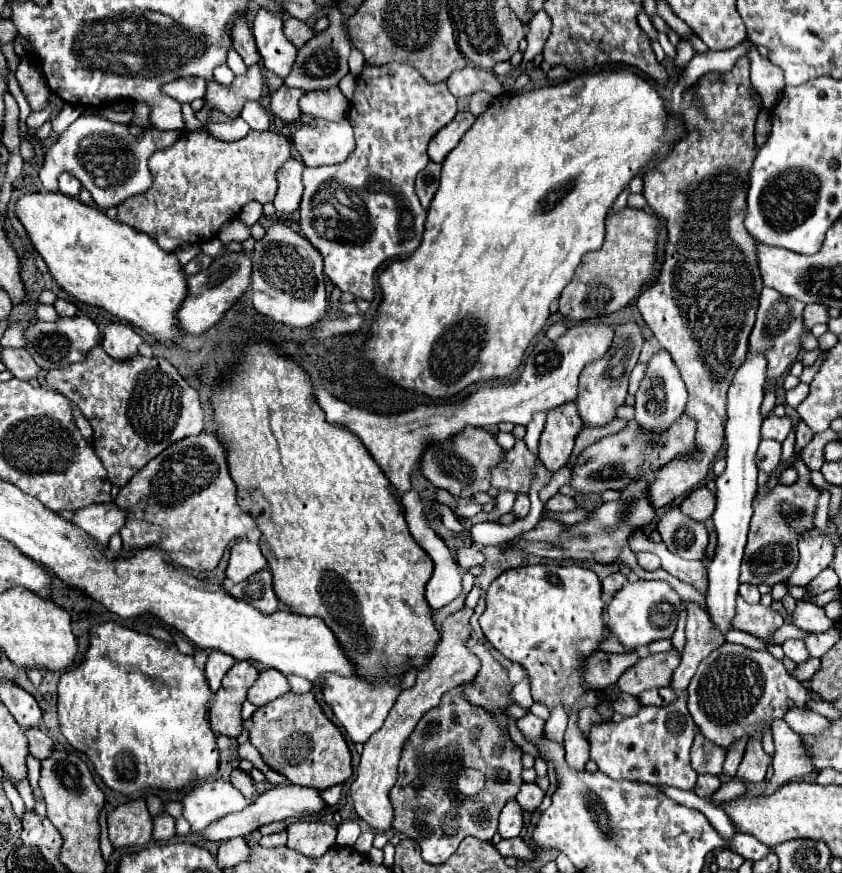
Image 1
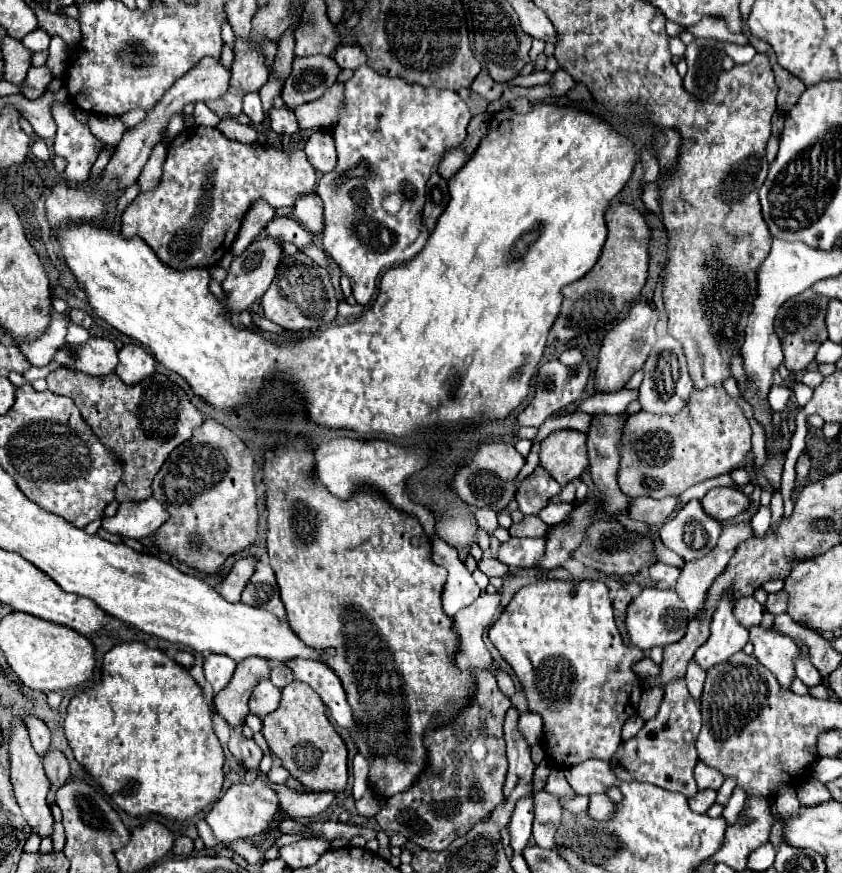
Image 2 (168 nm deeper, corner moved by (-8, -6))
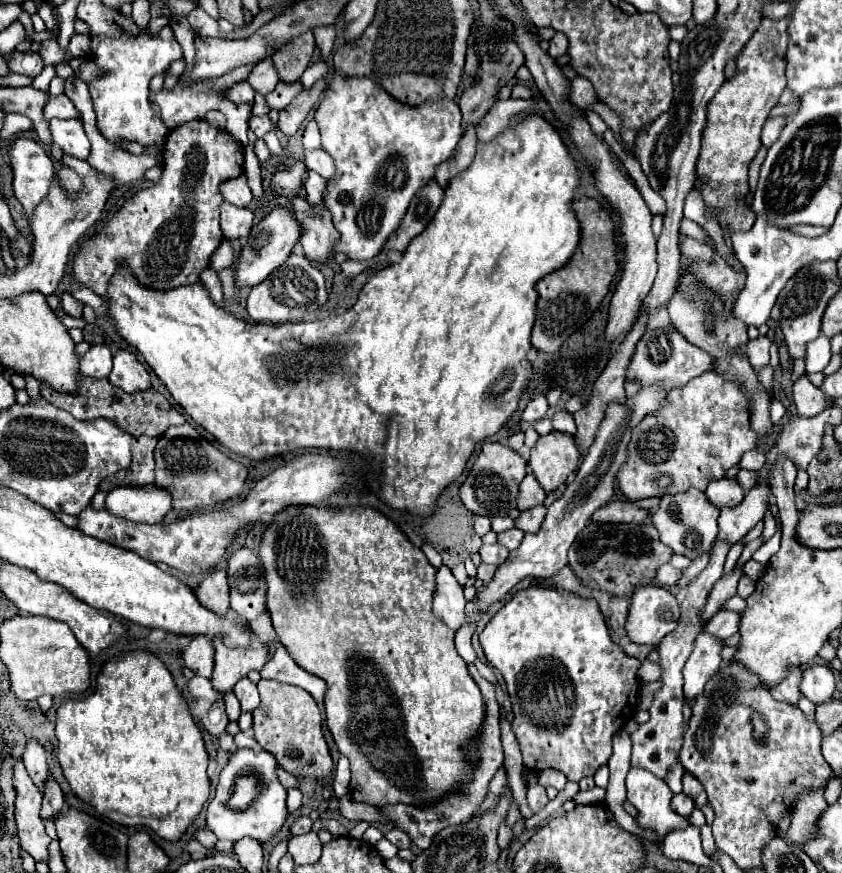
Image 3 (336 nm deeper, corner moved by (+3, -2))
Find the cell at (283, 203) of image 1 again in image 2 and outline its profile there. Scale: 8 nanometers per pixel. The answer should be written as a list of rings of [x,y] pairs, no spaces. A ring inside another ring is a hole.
[[[316,193],[300,197],[296,201],[296,205],[294,205],[294,217],[300,221],[300,225],[306,231],[310,231],[314,235],[320,235],[324,231],[322,213],[324,213],[324,207],[322,207],[322,203],[320,203]]]

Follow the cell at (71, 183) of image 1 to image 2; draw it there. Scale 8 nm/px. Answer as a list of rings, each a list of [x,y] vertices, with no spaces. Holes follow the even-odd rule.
[[[56,103],[52,115],[58,125],[54,153],[68,161],[64,175],[68,181],[84,183],[98,159],[100,139],[96,139],[90,129],[74,117],[66,103]]]

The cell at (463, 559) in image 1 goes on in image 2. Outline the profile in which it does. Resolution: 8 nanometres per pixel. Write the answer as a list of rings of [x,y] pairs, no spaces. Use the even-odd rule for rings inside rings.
[[[494,557],[482,559],[482,561],[478,563],[478,569],[480,569],[482,573],[486,573],[488,577],[504,577],[504,575],[510,571],[510,567],[506,567],[504,563],[500,563],[500,561],[494,559]]]

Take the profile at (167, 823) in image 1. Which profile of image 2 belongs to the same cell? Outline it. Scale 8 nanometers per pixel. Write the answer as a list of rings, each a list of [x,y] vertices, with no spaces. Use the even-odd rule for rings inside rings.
[[[182,835],[182,837],[178,837],[176,839],[176,843],[174,843],[174,853],[176,855],[190,855],[194,851],[194,841],[190,839],[190,837],[186,837],[186,835]]]

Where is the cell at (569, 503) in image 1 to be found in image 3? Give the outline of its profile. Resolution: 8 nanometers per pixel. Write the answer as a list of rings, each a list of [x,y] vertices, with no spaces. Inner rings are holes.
[[[537,505],[537,507],[525,509],[515,519],[515,527],[521,529],[521,531],[525,531],[525,533],[535,533],[541,527],[541,523],[543,523],[545,513],[547,513],[547,507],[545,505]]]

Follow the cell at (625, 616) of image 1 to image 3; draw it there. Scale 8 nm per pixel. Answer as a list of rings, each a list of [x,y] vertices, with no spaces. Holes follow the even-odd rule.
[[[641,585],[631,595],[625,623],[627,637],[637,645],[655,647],[679,623],[679,603],[675,595],[659,585]]]

